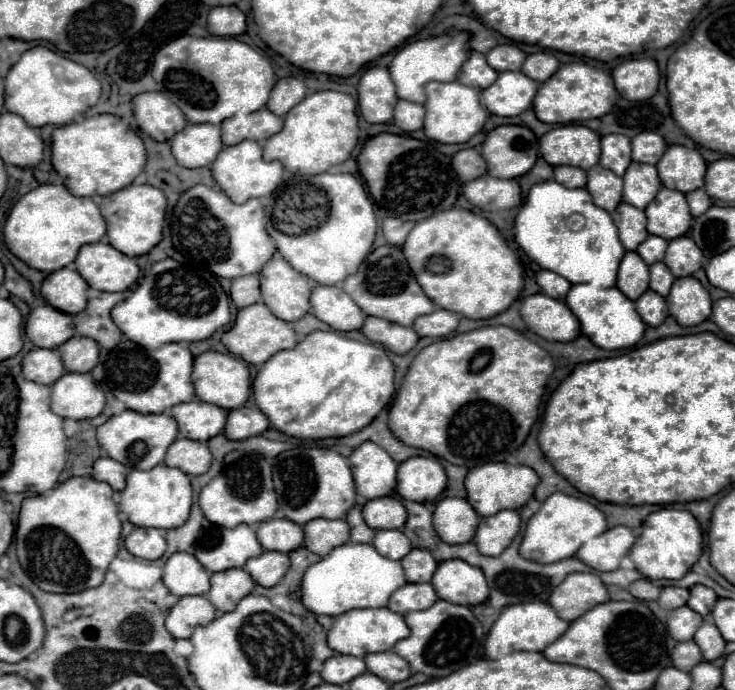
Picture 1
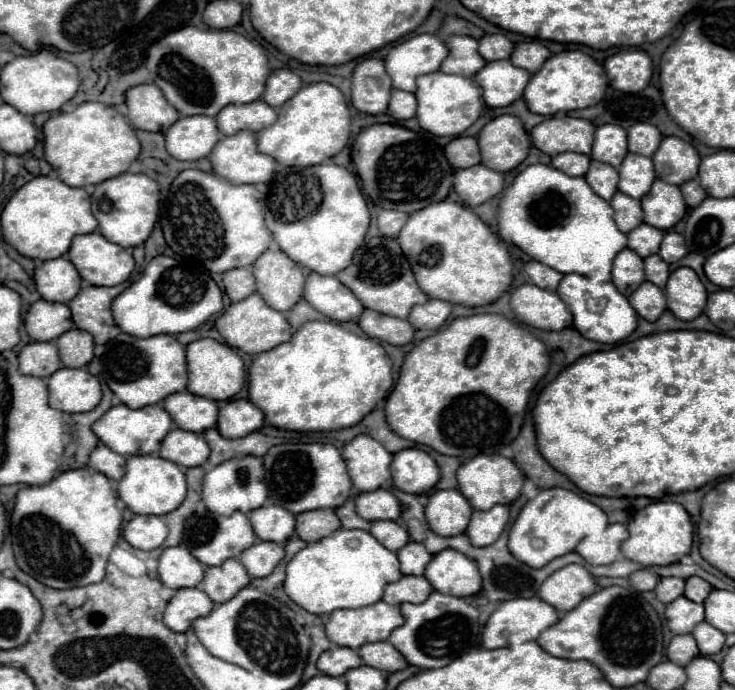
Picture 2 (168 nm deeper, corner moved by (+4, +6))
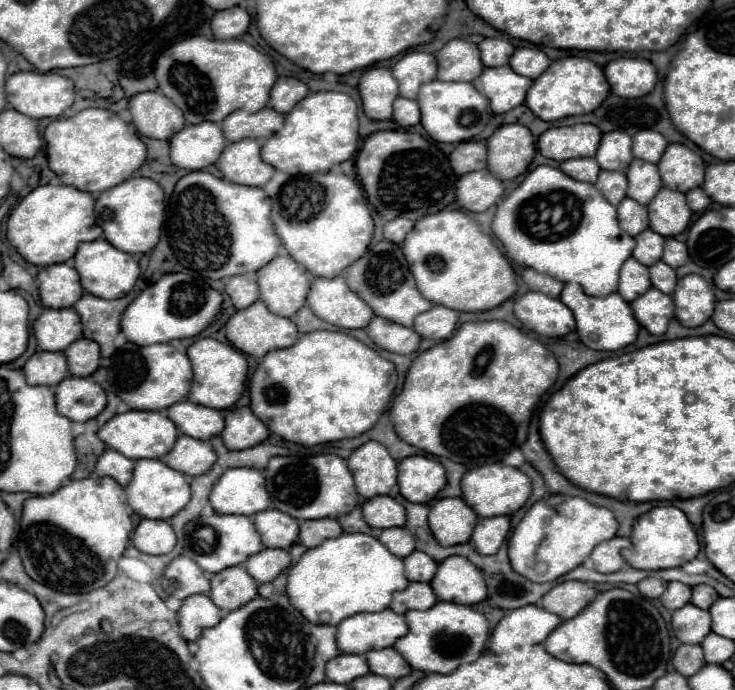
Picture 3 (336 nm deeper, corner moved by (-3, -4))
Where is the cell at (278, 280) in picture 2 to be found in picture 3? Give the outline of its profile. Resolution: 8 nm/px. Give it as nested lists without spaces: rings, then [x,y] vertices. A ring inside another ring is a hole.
[[[290,255],[276,257],[258,273],[260,299],[266,307],[284,317],[292,317],[304,303],[314,275]]]

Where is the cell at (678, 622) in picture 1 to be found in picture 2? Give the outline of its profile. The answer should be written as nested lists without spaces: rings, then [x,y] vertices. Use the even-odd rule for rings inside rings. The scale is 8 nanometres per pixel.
[[[677,597],[675,601],[671,601],[671,603],[667,605],[665,619],[667,619],[667,627],[669,627],[675,635],[691,633],[693,627],[705,619],[703,605],[693,603],[693,601],[689,601],[687,597]]]

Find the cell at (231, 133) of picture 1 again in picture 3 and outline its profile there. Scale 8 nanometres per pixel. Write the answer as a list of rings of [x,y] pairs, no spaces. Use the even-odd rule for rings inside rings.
[[[264,107],[258,113],[234,111],[222,123],[222,131],[228,141],[240,141],[246,137],[266,139],[276,131],[280,131],[280,127],[284,127],[284,115],[272,111],[270,107]]]

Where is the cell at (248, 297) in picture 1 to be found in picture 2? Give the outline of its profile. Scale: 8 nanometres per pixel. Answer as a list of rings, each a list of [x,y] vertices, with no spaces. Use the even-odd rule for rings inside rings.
[[[241,267],[241,269],[225,271],[223,273],[223,285],[225,285],[225,293],[229,295],[229,299],[233,303],[249,297],[251,293],[255,293],[253,269],[251,267]]]

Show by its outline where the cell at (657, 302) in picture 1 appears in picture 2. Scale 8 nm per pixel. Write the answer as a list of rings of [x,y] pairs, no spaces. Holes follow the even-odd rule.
[[[645,281],[629,295],[629,303],[639,313],[639,317],[647,321],[657,321],[665,311],[665,293],[657,285]]]

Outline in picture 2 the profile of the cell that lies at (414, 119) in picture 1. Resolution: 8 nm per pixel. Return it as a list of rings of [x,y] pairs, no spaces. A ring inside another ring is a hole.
[[[393,89],[391,101],[389,101],[389,115],[395,117],[397,121],[405,121],[405,119],[413,119],[415,111],[417,111],[415,95],[407,93],[407,91]]]

